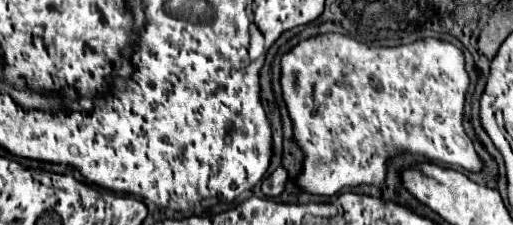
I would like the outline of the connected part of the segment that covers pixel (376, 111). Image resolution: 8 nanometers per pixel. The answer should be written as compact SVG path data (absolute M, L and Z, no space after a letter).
M321 33L321 35L299 41L291 51L287 51L281 57L281 91L283 91L283 99L285 99L285 105L287 105L291 123L293 123L294 137L304 154L301 171L295 177L295 185L305 193L323 195L323 197L333 197L343 187L359 187L359 185L375 185L377 187L379 181L381 183L385 181L389 159L395 159L397 155L405 155L405 153L421 153L429 161L461 165L467 171L479 173L479 155L473 147L473 141L467 137L467 133L463 129L463 109L465 109L467 89L469 89L469 75L465 71L465 53L461 47L457 47L445 39L427 37L427 39L399 45L399 47L375 47L375 45L367 45L351 35Z

